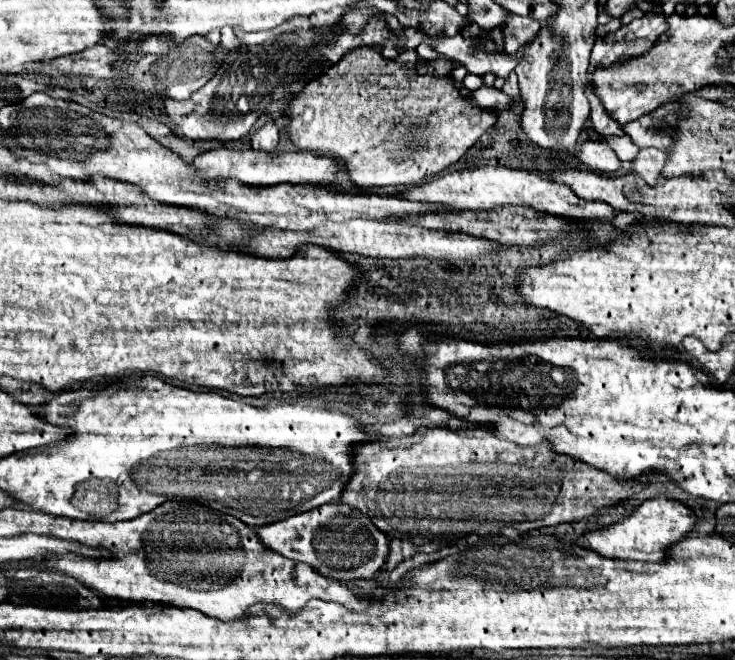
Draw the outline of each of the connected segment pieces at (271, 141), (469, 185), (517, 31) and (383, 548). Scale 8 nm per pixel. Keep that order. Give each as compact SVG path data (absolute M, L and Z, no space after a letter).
M268 121L258 131L254 131L250 139L252 139L252 149L274 151L278 145L278 139L280 139L280 129L272 121Z
M480 165L480 167L444 173L434 181L402 191L402 197L410 201L440 203L456 211L458 209L494 209L498 205L524 205L524 207L532 207L534 211L542 211L558 217L570 217L570 219L610 221L614 217L614 209L610 205L602 201L578 199L568 185L546 181L540 173L518 171L508 167L492 167L492 165Z
M510 15L506 19L506 25L502 25L506 53L514 55L518 49L522 49L524 45L528 45L530 39L534 39L534 35L538 33L538 29L540 29L540 23L534 21L532 17Z
M326 503L306 513L264 525L258 529L258 537L274 553L292 561L308 563L318 575L348 581L348 579L372 579L380 571L390 553L390 537L384 535L368 515L346 503Z

